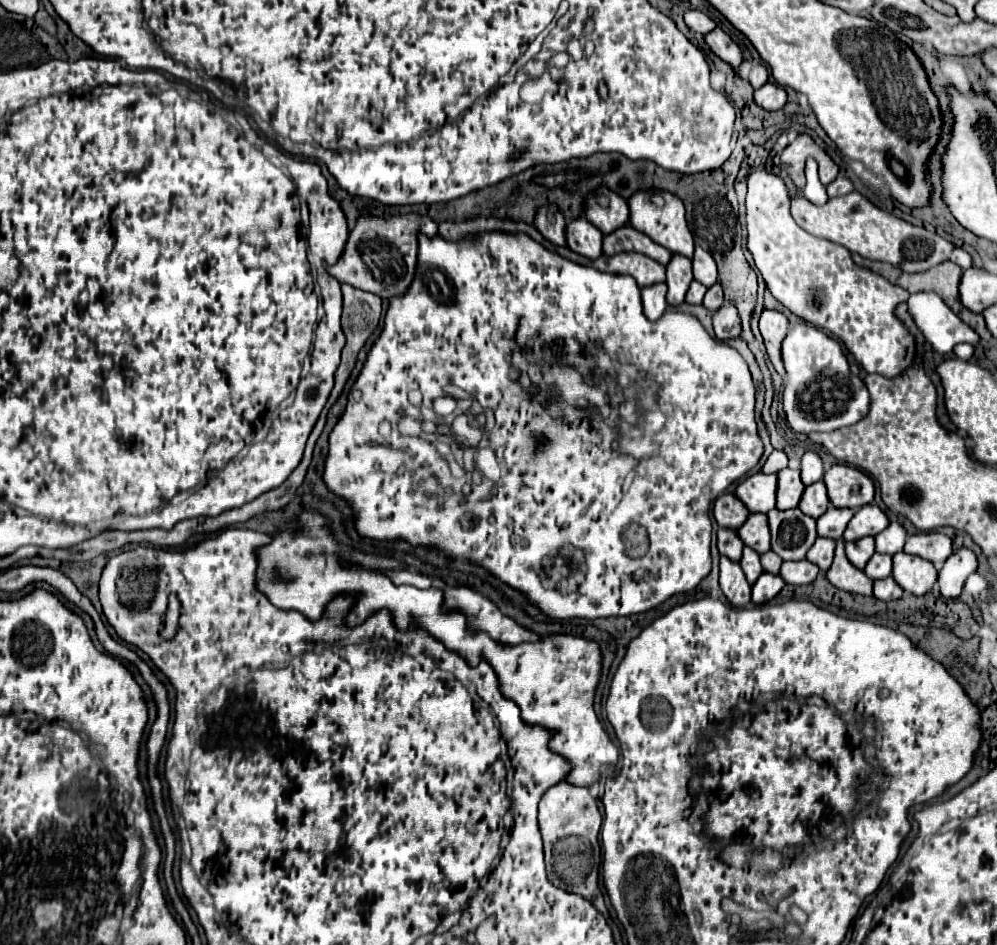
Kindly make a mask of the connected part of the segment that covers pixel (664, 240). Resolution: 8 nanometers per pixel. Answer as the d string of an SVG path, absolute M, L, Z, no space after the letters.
M636 192L630 200L628 200L628 206L630 206L630 224L644 232L646 236L650 236L654 242L658 242L660 246L664 246L666 250L670 250L672 254L682 254L686 258L692 258L694 254L694 238L692 238L692 232L688 228L688 222L686 222L686 210L684 210L684 204L678 196L674 194L664 194L664 200L666 204L662 208L654 206L648 198L648 194L644 192Z

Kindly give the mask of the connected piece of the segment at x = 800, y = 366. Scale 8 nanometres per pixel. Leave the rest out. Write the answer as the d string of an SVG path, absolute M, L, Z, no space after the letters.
M796 324L782 342L782 360L788 374L784 412L794 432L834 432L866 418L870 394L866 384L850 372L842 346L810 324Z

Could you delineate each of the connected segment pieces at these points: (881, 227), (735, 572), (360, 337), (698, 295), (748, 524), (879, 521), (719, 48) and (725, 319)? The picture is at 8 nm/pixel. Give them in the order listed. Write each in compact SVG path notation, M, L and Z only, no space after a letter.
M858 192L832 198L824 206L814 206L804 196L796 196L790 204L790 212L794 222L806 232L842 244L850 252L858 252L868 260L878 260L878 262L888 262L892 266L898 266L904 272L924 272L948 260L956 262L964 270L972 266L972 258L968 252L956 248L954 244L928 232L926 228L916 228L896 218L894 214L876 208Z
M720 556L720 588L726 600L736 608L742 608L750 602L750 584L740 564L728 560L726 556Z
M342 284L342 294L344 294L342 330L346 334L346 346L342 350L342 362L336 370L336 386L332 390L332 402L342 394L356 366L358 352L364 348L366 340L378 328L382 316L382 300L378 296L358 290L350 284Z
M694 280L694 282L690 284L688 294L686 294L686 302L688 302L688 304L696 304L696 306L698 306L698 304L702 304L706 290L708 290L706 286L702 286L700 282L696 282L696 280Z
M750 514L748 520L738 528L738 536L746 546L764 554L770 550L770 530L766 514Z
M868 504L862 506L854 518L848 522L848 528L844 532L844 540L846 542L856 542L864 536L878 536L882 530L888 528L888 518L886 514L876 506L876 504Z
M718 28L718 30L710 32L710 34L706 34L706 44L710 46L710 50L712 50L720 60L724 60L726 64L730 64L730 66L738 72L740 64L744 62L744 54L742 54L740 46L738 46L726 32L722 32L722 30Z
M724 304L714 312L714 332L718 340L730 340L740 336L740 318L738 310L732 304Z

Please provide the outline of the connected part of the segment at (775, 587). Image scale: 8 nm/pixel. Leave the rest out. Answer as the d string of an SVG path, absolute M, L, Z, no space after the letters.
M764 572L756 584L752 586L752 602L754 604L766 604L770 602L780 590L784 588L784 580L780 576L774 576L774 574L768 574Z

